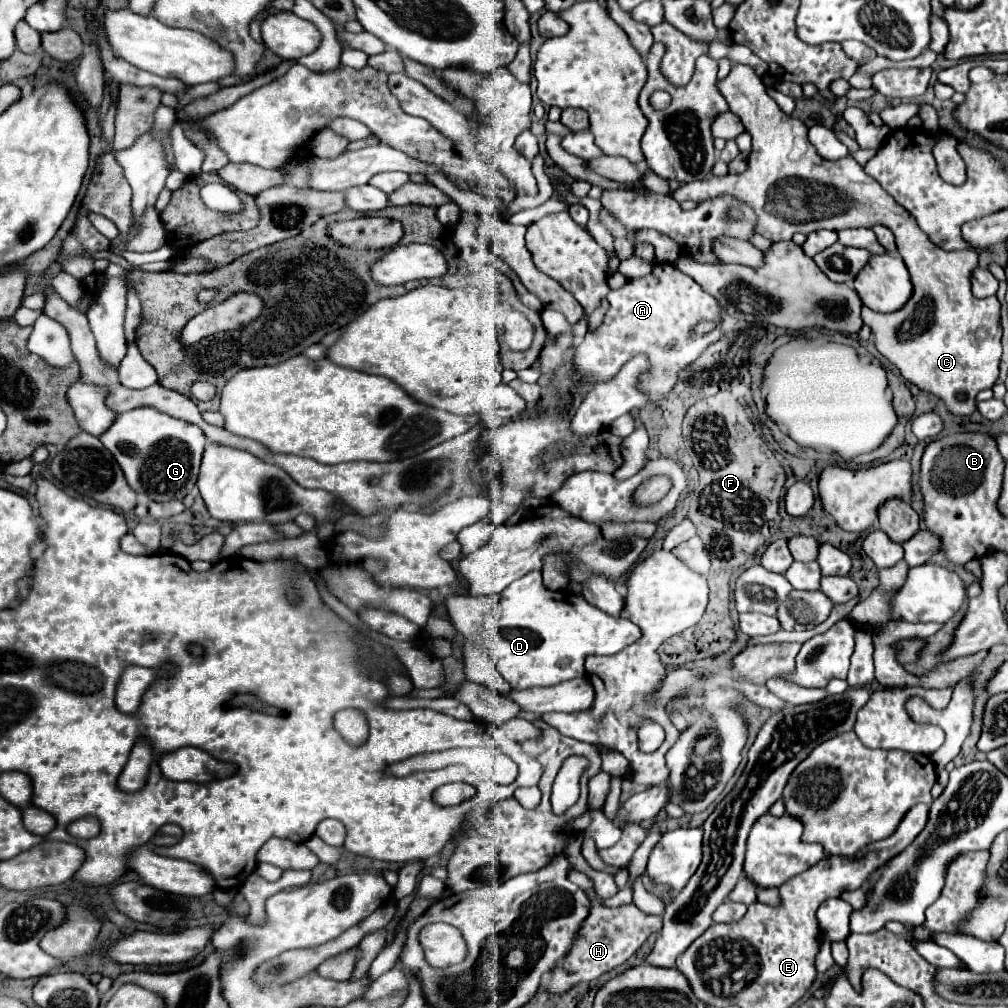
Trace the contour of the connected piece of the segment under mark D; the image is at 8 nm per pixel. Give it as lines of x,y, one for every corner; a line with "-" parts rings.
530,572
512,582
499,597
496,610
484,618
482,630
492,634
498,672
512,690
554,686
582,676
588,654
614,654
640,638
640,628
628,618
600,612
580,594
544,588
540,572

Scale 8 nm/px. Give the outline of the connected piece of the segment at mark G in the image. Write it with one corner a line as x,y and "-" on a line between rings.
136,408
118,414
116,422
100,436
100,442
114,454
136,494
146,494
148,502
172,502
184,500
194,488
208,440
194,424
162,414
156,408

